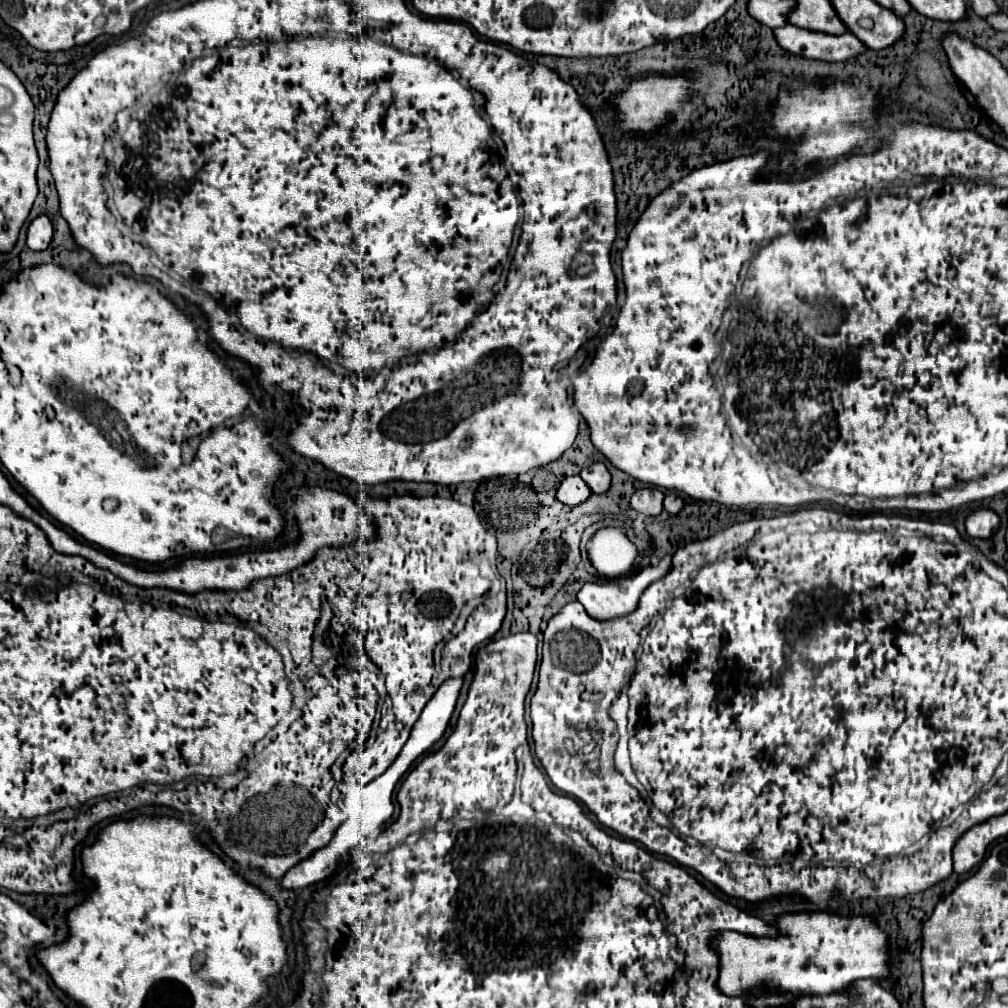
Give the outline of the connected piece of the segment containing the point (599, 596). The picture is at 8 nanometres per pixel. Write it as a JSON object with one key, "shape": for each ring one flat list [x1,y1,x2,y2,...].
{"shape":[[665,556,655,566,645,566,633,578,625,578,623,582,609,582,609,584,585,584,577,600,583,604,585,612,591,618,607,620,627,616,637,610,641,594,653,584,655,580,663,578,671,570,671,556]]}

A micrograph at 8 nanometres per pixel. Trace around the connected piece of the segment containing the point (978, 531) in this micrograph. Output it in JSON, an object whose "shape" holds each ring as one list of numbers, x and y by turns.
{"shape":[[977,510,969,514,969,518,965,520,965,528,969,536,981,538,981,540,991,538,993,532,999,528,999,524,1001,524,1001,518,993,510]]}

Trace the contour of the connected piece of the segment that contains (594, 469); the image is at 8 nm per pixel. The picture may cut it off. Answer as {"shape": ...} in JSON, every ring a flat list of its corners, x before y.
{"shape":[[591,464,581,470,581,478,589,484,593,494,605,494,611,486,611,474,605,464]]}

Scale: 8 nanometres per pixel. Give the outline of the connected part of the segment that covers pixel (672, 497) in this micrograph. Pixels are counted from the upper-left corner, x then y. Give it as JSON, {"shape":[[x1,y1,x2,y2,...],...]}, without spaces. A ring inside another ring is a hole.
{"shape":[[667,494,665,500,663,500,663,508,669,512,669,514,679,514,683,510,683,500,677,496,677,494]]}

